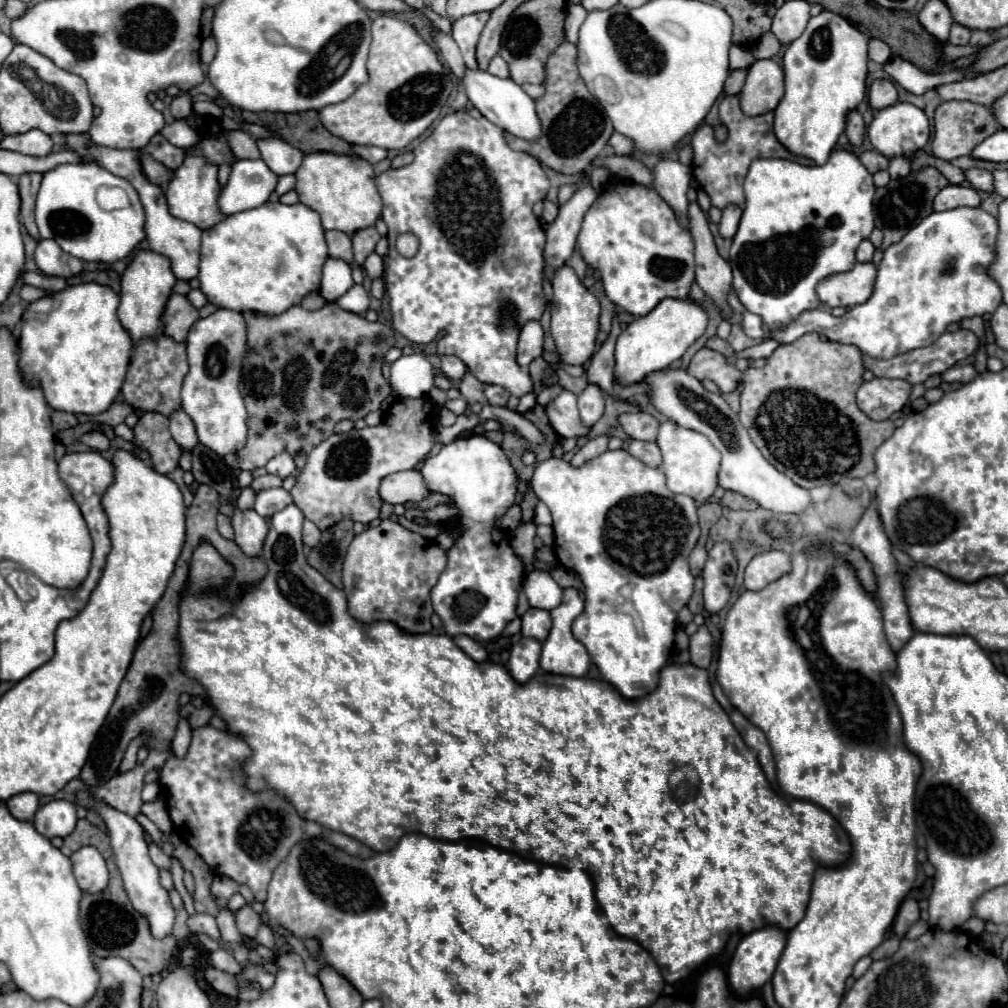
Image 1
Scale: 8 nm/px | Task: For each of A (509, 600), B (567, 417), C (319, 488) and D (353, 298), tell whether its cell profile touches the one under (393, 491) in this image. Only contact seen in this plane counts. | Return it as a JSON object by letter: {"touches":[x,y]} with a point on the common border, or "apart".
{"A":{"touches":[424,479]},"B":"apart","C":{"touches":[391,474]},"D":"apart"}

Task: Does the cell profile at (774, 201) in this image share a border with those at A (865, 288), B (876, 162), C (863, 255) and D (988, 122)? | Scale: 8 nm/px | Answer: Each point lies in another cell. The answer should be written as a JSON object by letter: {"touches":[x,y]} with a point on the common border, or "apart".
{"A":{"touches":[825,278]},"B":{"touches":[863,165]},"C":{"touches":[857,247]},"D":"apart"}

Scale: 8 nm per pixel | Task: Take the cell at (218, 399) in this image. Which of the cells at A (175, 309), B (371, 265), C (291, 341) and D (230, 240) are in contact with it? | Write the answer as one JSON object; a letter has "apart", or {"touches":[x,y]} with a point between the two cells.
{"A":{"touches":[189,330]},"B":"apart","C":{"touches":[240,388]},"D":{"touches":[231,309]}}

